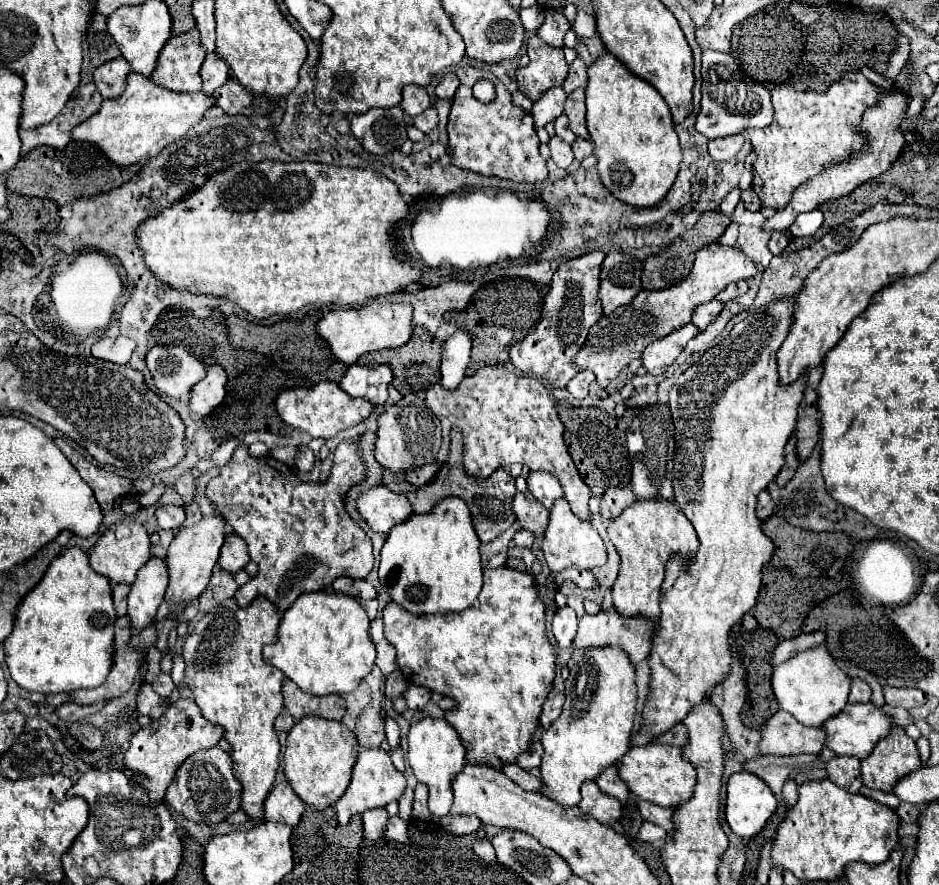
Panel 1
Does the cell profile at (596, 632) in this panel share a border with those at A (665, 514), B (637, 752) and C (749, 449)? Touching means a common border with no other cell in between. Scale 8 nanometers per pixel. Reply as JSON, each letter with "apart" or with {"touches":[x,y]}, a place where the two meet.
{"A":{"touches":[634,617]},"B":"apart","C":{"touches":[650,647]}}

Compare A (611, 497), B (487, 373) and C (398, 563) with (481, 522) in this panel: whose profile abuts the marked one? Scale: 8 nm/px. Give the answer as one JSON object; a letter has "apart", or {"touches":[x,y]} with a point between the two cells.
{"A":"apart","B":{"touches":[462,456]},"C":{"touches":[467,507]}}

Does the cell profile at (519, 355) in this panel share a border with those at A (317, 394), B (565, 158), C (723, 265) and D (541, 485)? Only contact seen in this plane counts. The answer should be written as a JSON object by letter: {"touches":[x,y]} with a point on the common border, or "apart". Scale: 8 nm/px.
{"A":"apart","B":"apart","C":{"touches":[584,343]},"D":"apart"}

